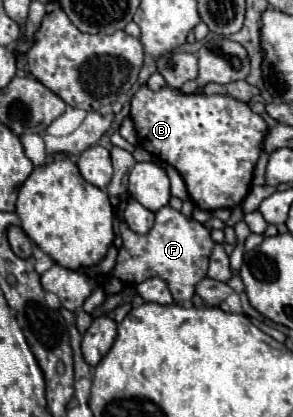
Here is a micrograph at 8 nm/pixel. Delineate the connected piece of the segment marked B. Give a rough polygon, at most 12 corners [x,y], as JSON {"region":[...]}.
{"region":[[142,86],[138,146],[194,206],[242,204],[266,122],[220,94]]}

